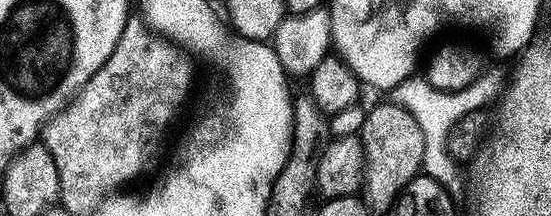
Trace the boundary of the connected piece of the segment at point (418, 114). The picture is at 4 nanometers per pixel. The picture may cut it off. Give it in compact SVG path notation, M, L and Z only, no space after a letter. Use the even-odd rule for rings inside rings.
M494 63L494 66L488 66L481 70L478 78L468 86L460 90L442 91L434 89L427 81L427 78L416 75L410 81L410 99L404 100L403 86L393 87L389 92L389 100L407 109L411 116L421 126L423 137L423 174L434 177L442 186L451 191L458 191L462 185L460 171L453 159L455 159L448 150L448 136L451 135L453 127L458 121L466 115L478 110L480 107L493 100L495 102L507 86L509 72L505 71L503 64Z

